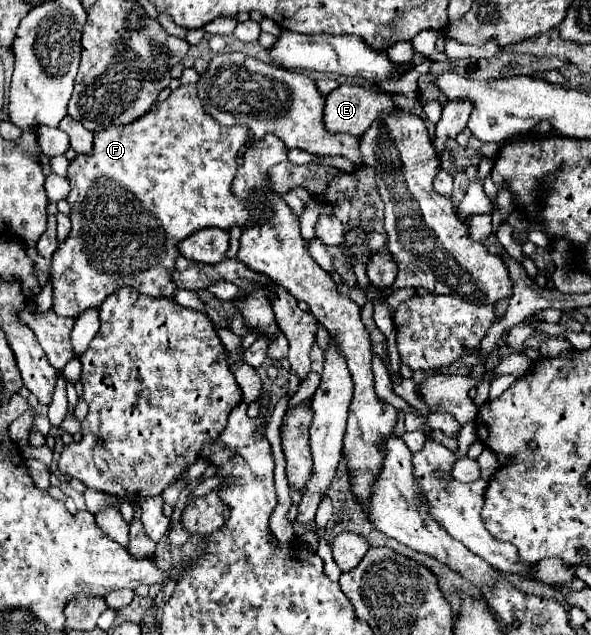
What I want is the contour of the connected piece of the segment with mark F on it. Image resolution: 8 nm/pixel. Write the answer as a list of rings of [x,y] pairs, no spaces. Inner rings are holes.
[[[180,85],[176,91],[170,93],[170,97],[162,103],[156,103],[148,113],[144,113],[142,117],[138,117],[136,121],[128,123],[128,125],[120,125],[120,127],[108,127],[104,131],[96,131],[94,133],[94,147],[88,155],[76,155],[72,161],[70,161],[70,167],[68,167],[68,173],[66,173],[66,179],[72,187],[70,195],[68,195],[68,205],[70,205],[70,219],[72,219],[72,231],[70,235],[60,243],[60,247],[54,251],[52,255],[52,265],[50,265],[50,281],[52,281],[52,311],[56,315],[62,315],[62,317],[78,317],[84,309],[90,309],[90,307],[100,307],[104,303],[104,299],[108,295],[112,295],[116,289],[124,287],[124,285],[130,285],[146,295],[162,295],[162,297],[174,297],[176,293],[176,283],[172,281],[172,273],[174,273],[174,267],[176,267],[176,259],[180,257],[180,251],[178,251],[178,243],[182,243],[186,237],[190,237],[192,233],[196,233],[198,229],[206,229],[206,227],[222,227],[222,229],[230,229],[234,225],[238,227],[244,227],[250,219],[252,223],[258,223],[262,221],[262,217],[258,217],[252,209],[250,209],[238,201],[232,191],[230,191],[230,183],[234,179],[234,173],[236,173],[236,157],[238,157],[238,149],[244,145],[248,137],[248,131],[246,127],[242,125],[232,125],[232,127],[222,127],[220,123],[216,123],[204,109],[202,109],[202,103],[196,95],[196,85]]]

